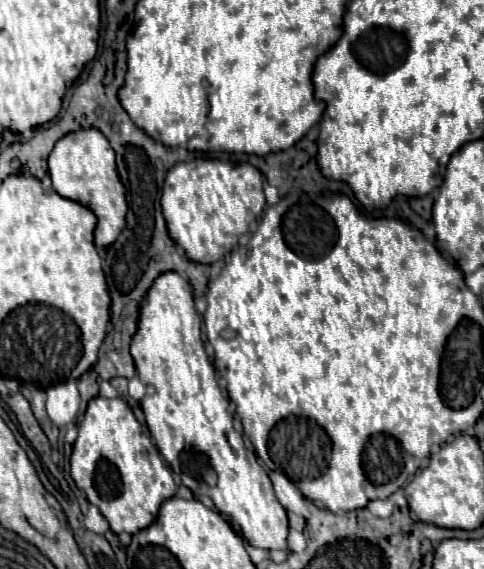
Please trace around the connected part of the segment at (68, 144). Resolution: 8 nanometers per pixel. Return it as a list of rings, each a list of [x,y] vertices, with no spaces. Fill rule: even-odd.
[[[83,129],[59,139],[49,155],[49,175],[53,181],[53,189],[61,197],[77,201],[97,215],[95,245],[99,249],[113,245],[113,241],[125,227],[127,201],[125,187],[115,171],[115,153],[103,133],[97,129]]]

